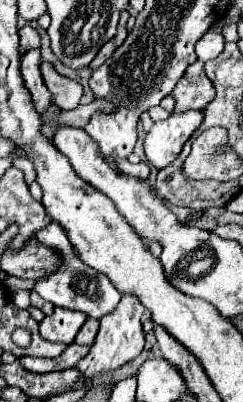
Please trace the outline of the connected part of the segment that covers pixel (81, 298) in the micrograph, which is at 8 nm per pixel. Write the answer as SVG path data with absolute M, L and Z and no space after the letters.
M49 222L39 232L35 232L35 240L39 240L39 244L43 244L47 248L55 248L55 252L59 252L59 258L61 258L61 264L55 272L35 280L33 290L43 300L47 300L55 306L81 310L91 318L101 318L103 314L111 312L117 306L117 302L121 298L119 290L111 284L111 280L107 276L103 276L101 272L95 272L93 268L87 268L87 264L83 264L83 260L79 260L75 256L75 250L71 248L71 242L67 240L67 234L63 232L63 228L57 222Z

